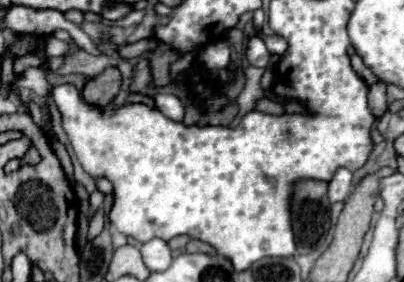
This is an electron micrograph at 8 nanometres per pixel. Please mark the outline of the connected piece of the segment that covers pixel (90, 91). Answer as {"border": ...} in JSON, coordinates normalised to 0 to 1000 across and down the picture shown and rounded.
{"border":[[[267,241],[262,255],[228,277],[208,305],[203,340],[208,340],[213,369],[262,383],[282,355],[282,340],[292,333],[292,319],[297,319],[297,255],[287,241]]]}

